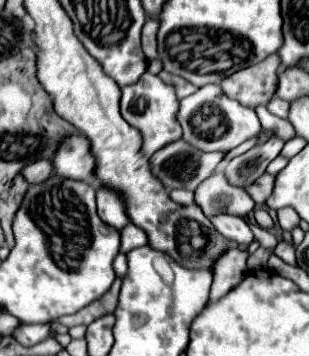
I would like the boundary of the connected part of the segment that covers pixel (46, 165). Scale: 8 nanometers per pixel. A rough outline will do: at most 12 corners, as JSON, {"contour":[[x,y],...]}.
{"contour":[[36,160],[24,166],[24,180],[30,184],[50,178],[52,162]]}

